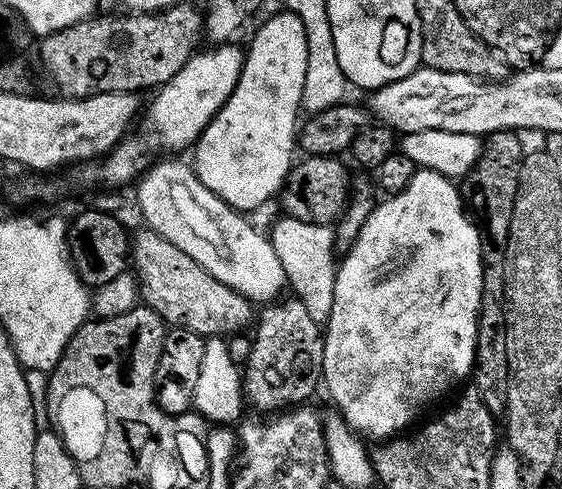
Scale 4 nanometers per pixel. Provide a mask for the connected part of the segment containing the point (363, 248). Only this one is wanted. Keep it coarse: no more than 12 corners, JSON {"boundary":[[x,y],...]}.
{"boundary":[[416,170],[338,260],[321,383],[386,441],[475,365],[479,234]]}

